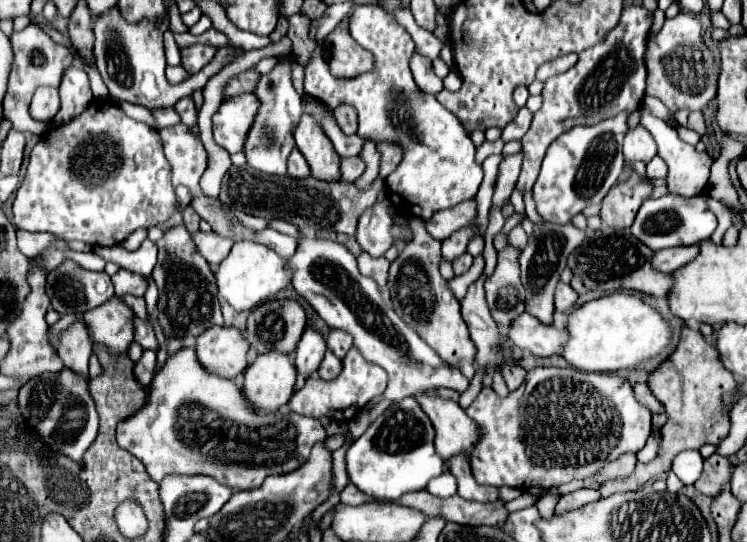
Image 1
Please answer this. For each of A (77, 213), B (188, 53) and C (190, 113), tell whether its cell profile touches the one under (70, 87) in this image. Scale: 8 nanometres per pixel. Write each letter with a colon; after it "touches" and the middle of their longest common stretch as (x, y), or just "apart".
A: touches (75, 116)
B: apart
C: apart

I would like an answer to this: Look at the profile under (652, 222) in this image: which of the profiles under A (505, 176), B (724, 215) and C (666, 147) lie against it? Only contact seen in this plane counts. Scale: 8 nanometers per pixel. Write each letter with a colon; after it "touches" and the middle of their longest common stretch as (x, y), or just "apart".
A: apart
B: touches (712, 212)
C: touches (683, 194)

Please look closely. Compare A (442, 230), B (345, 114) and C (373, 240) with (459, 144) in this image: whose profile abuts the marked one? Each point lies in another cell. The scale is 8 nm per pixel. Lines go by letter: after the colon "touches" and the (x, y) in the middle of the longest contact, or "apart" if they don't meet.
A: touches (447, 208)
B: touches (353, 111)
C: touches (391, 205)

